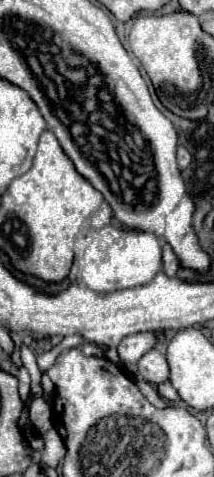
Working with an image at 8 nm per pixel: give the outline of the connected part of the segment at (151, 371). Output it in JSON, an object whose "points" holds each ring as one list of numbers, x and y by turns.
{"points":[[156,348,148,350,140,362,138,362,138,374,150,382,152,386,158,386,160,382,168,380,168,362,166,362,166,356,162,352,158,352]]}

